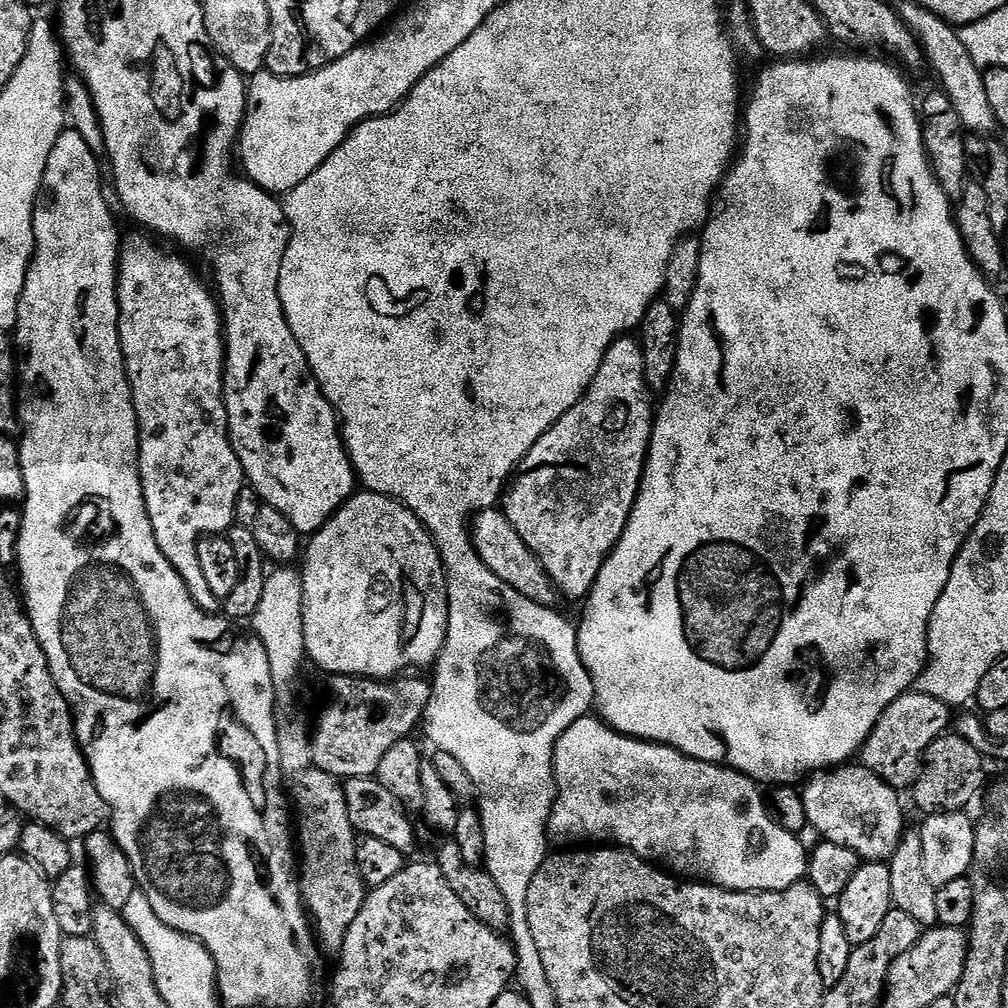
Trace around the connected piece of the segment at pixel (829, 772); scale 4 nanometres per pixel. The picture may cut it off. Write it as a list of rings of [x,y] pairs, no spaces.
[[[854,762],[813,773],[803,784],[805,786],[802,786],[801,795],[807,820],[819,833],[819,837],[834,842],[835,845],[849,846],[850,850],[854,850],[861,859],[868,862],[886,862],[891,859],[906,831],[901,793],[897,789],[878,778],[864,765]]]

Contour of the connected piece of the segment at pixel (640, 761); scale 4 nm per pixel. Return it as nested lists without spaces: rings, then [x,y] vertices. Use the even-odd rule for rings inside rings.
[[[589,714],[583,716],[578,722],[574,722],[574,726],[570,726],[570,730],[566,730],[566,734],[562,734],[562,738],[556,742],[554,771],[556,773],[556,798],[552,802],[548,830],[555,839],[557,836],[560,840],[580,840],[576,842],[611,842],[613,845],[628,849],[635,856],[655,862],[661,869],[677,877],[699,878],[701,881],[715,884],[717,888],[725,888],[731,892],[781,892],[805,879],[809,853],[806,848],[804,852],[801,837],[797,833],[788,832],[774,819],[765,797],[764,800],[760,797],[759,790],[761,789],[757,781],[743,776],[741,772],[735,772],[732,768],[695,760],[666,744],[653,744],[646,740],[624,736],[621,732],[609,728],[603,720]]]

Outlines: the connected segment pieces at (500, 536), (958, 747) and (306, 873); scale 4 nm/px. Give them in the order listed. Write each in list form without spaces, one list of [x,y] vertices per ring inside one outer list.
[[[499,507],[477,512],[470,521],[470,531],[474,550],[478,554],[478,558],[482,558],[482,562],[486,566],[486,570],[490,570],[490,574],[502,578],[502,582],[506,582],[506,586],[518,590],[518,594],[530,598],[530,602],[538,602],[549,610],[557,607],[558,589],[556,585],[546,574],[542,562],[538,562],[538,558],[532,553],[530,546],[526,546],[526,542],[522,542],[518,530],[514,530],[514,526],[510,526],[510,522]]]
[[[955,734],[942,735],[924,752],[920,761],[920,773],[910,789],[910,795],[916,799],[917,806],[924,814],[967,809],[967,804],[979,794],[980,787],[981,792],[985,787],[984,764],[986,765],[985,757],[974,750],[970,742]]]
[[[313,766],[298,773],[291,784],[290,804],[294,809],[298,879],[300,892],[304,895],[304,907],[314,925],[319,947],[338,954],[342,950],[346,930],[350,930],[350,922],[354,922],[358,910],[362,910],[366,895],[366,885],[358,870],[356,857],[358,834],[352,828],[350,814],[346,814],[344,785],[335,776]]]

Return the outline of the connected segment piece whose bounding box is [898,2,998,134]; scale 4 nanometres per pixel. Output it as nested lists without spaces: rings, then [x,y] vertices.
[[[914,2],[899,5],[898,11],[904,20],[904,25],[920,41],[927,63],[936,71],[936,76],[940,79],[939,87],[950,98],[950,102],[954,102],[954,110],[958,110],[958,118],[962,118],[964,129],[972,134],[995,133],[998,123],[994,109],[990,106],[990,97],[986,94],[984,72],[980,65],[974,62],[974,58],[970,58],[970,50],[966,50],[959,31],[942,18],[938,18],[938,14]]]

